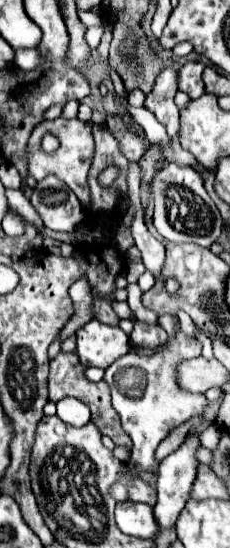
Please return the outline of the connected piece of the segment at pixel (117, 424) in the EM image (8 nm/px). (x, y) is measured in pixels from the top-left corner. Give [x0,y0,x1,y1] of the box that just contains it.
[49,351,131,447]

